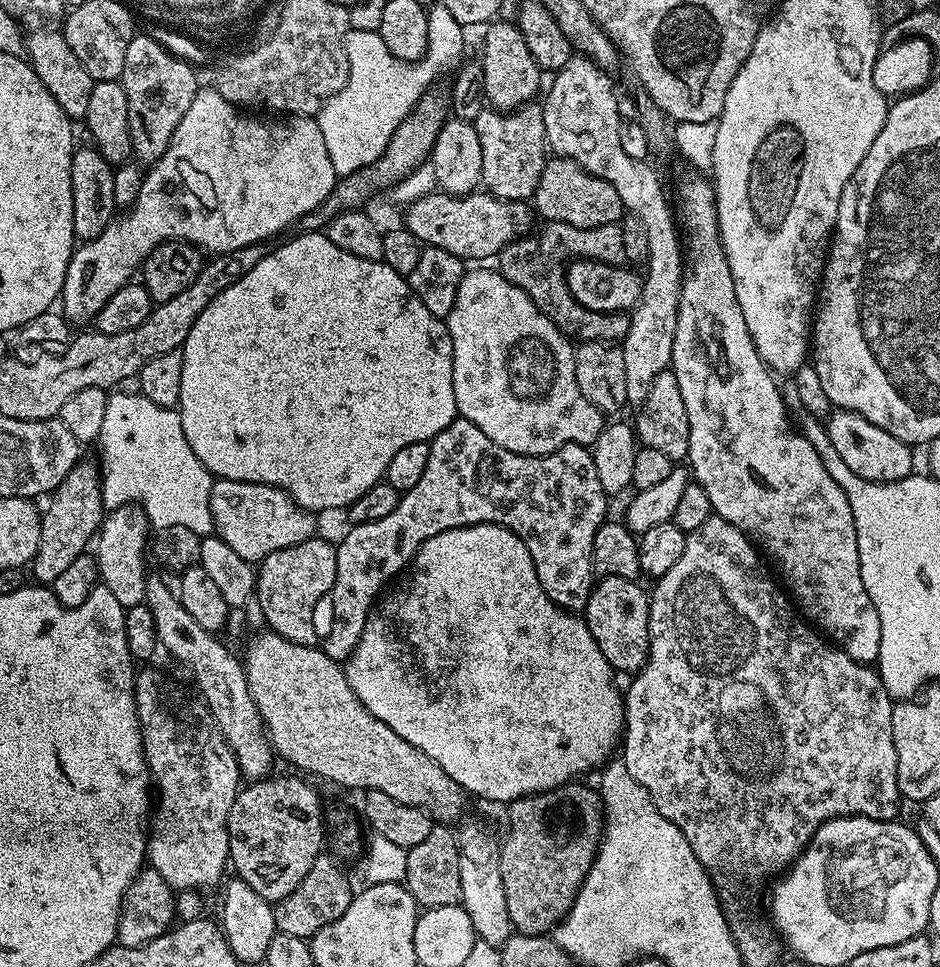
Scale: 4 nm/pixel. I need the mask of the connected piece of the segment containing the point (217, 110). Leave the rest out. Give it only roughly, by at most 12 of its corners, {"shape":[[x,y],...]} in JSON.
{"shape":[[190,102],[130,207],[73,251],[73,325],[158,244],[271,241],[338,179],[311,116]]}

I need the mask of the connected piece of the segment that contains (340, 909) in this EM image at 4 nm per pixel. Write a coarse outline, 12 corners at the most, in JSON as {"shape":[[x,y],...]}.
{"shape":[[322,854],[286,898],[277,932],[308,940],[346,914],[354,887]]}

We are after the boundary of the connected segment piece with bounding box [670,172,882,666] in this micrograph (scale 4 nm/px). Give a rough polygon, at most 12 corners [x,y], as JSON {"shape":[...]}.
{"shape":[[677,182],[691,479],[835,647],[880,658],[850,502],[750,338]]}

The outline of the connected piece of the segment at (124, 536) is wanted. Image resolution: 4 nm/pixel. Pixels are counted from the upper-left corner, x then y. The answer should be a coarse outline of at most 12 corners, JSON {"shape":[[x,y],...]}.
{"shape":[[111,509],[94,544],[98,580],[121,609],[144,603],[150,525]]}

